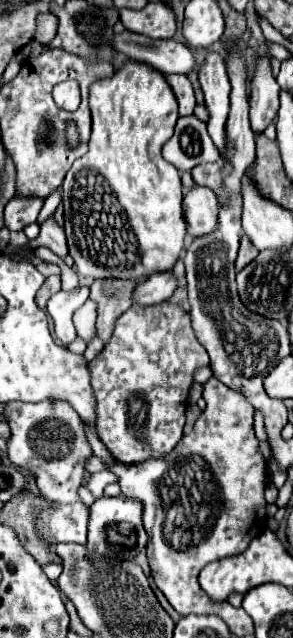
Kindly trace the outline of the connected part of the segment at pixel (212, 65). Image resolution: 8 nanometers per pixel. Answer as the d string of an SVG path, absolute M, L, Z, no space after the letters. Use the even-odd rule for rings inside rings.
M210 53L206 63L198 71L200 85L204 91L204 101L208 109L208 133L218 147L222 159L226 159L226 119L228 119L228 95L230 81L226 75L224 59L218 53Z

